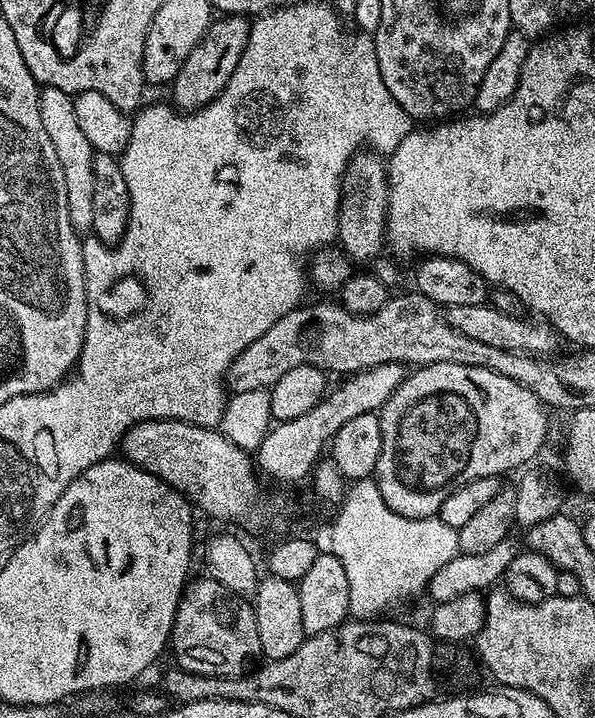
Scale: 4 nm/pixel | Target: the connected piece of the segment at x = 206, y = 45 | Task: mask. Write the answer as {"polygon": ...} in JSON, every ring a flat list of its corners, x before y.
{"polygon":[[224,14,213,19,208,33,204,35,202,42,198,42,198,46,194,46,194,50,190,50,190,58,182,62,182,70,178,70,176,79,172,81,171,103,184,112,195,112,197,108,209,104,226,86,226,82,230,82,230,74,234,74,234,66,238,66,242,50,246,50,251,30,252,24,246,16]]}

